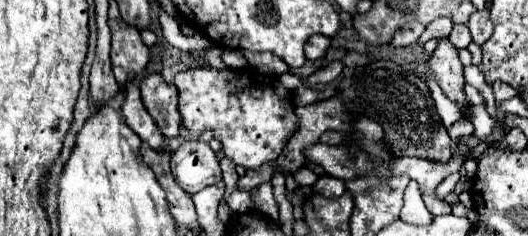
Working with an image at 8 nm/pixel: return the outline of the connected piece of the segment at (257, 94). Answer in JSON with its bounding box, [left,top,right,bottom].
[175,66,297,170]

